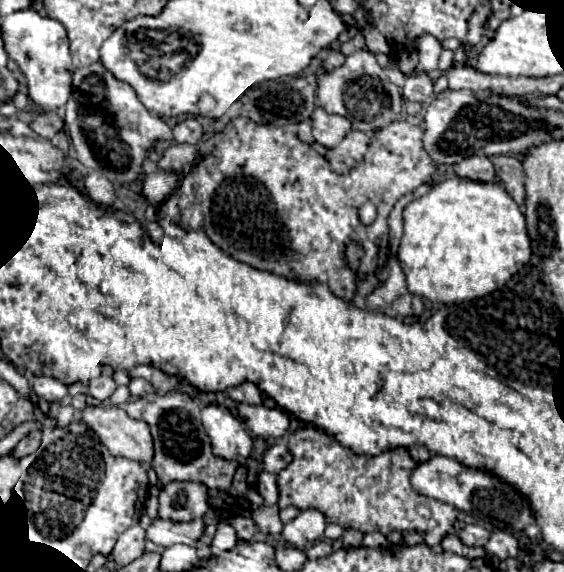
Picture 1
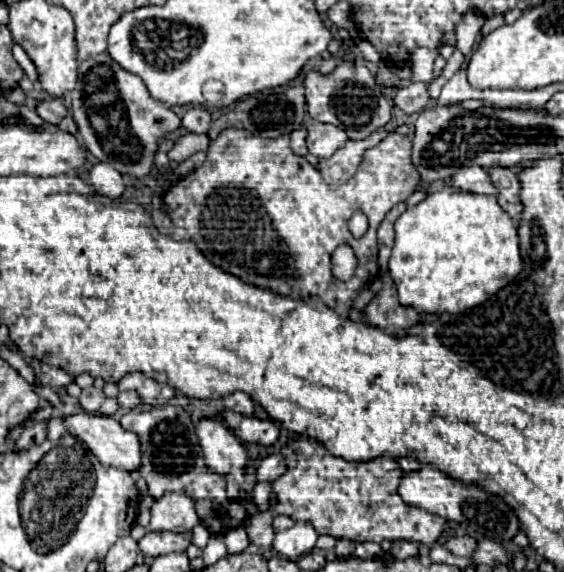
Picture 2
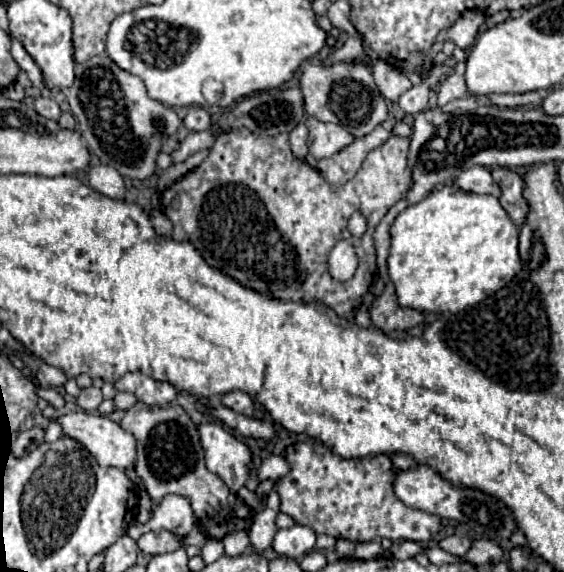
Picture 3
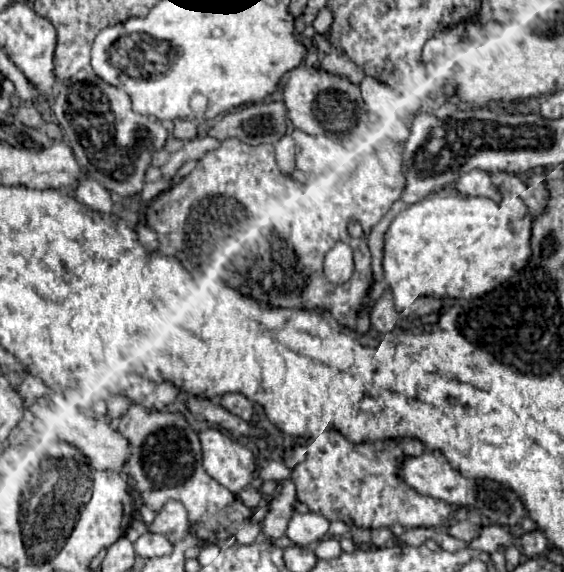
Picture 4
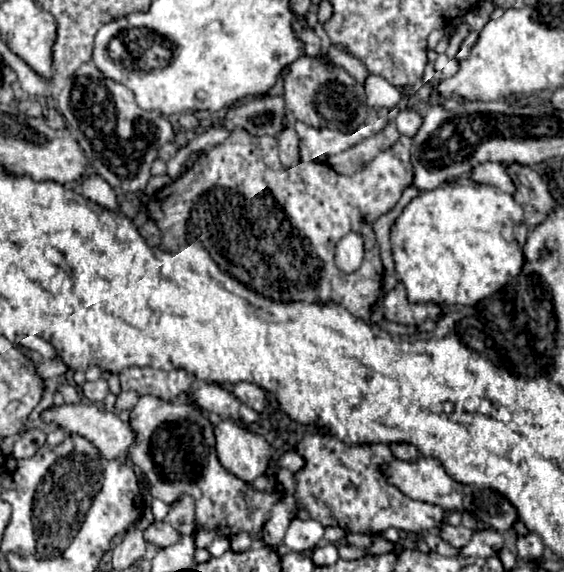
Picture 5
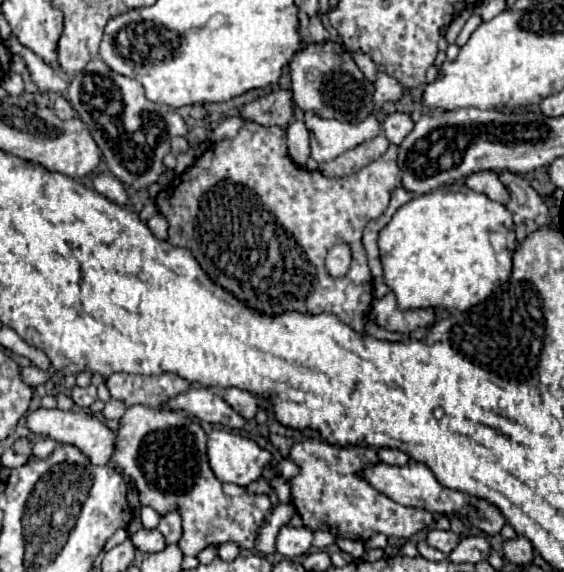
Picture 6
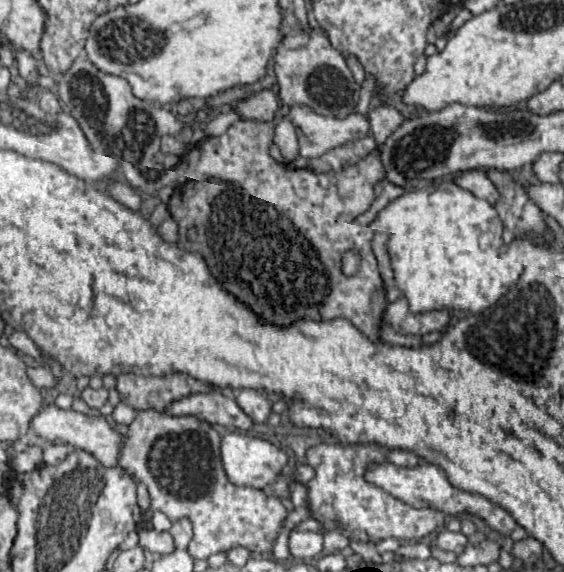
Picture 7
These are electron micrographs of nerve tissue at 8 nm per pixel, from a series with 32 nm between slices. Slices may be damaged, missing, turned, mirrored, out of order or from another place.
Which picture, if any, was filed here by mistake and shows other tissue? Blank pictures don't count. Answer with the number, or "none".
none

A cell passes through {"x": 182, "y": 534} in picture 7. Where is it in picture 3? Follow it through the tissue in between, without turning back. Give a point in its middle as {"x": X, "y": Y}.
{"x": 174, "y": 514}

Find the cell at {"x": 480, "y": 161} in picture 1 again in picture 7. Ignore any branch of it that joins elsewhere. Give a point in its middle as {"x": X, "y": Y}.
{"x": 477, "y": 181}

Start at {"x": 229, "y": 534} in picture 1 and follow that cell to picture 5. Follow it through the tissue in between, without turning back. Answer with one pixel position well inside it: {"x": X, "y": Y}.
{"x": 221, "y": 545}

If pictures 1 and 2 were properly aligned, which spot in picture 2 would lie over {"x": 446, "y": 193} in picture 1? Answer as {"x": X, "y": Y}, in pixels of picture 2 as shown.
{"x": 438, "y": 204}

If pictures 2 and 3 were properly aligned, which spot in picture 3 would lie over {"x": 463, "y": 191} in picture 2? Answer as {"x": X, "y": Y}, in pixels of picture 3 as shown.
{"x": 463, "y": 191}

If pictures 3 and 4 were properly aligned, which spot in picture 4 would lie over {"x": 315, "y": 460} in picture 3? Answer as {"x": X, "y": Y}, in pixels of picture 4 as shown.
{"x": 328, "y": 447}

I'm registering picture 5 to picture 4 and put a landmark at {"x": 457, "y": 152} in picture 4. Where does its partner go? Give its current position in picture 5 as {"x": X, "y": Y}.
{"x": 469, "y": 142}

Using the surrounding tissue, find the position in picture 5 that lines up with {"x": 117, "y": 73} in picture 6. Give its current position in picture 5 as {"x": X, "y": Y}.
{"x": 107, "y": 80}

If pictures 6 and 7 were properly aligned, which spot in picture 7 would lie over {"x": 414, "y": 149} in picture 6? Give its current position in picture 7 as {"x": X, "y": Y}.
{"x": 402, "y": 146}

